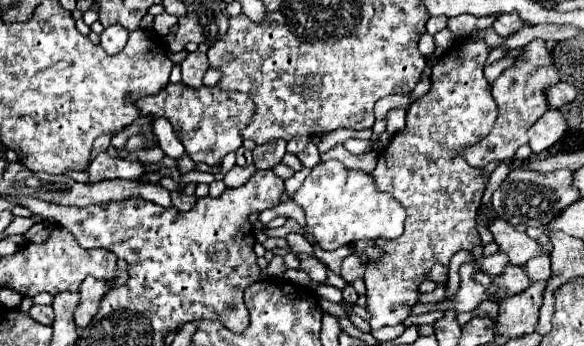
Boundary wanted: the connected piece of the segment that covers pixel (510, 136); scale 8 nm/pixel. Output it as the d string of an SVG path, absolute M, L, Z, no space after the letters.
M541 39L531 41L523 49L523 53L517 57L513 69L507 69L505 73L501 73L501 77L497 77L491 83L493 99L499 105L499 117L497 117L497 123L495 123L493 131L489 133L489 137L485 137L477 145L471 145L469 149L465 149L465 159L469 161L469 165L483 169L491 161L511 161L515 151L527 143L529 127L549 109L547 99L545 99L545 87L555 85L557 81L559 81L559 71L553 63L553 57L551 57L545 41L541 41Z

